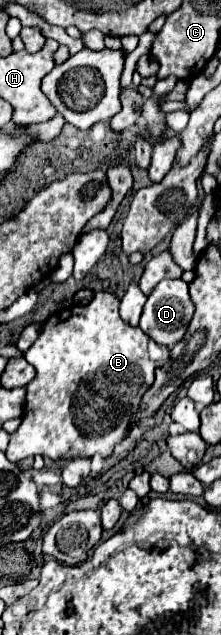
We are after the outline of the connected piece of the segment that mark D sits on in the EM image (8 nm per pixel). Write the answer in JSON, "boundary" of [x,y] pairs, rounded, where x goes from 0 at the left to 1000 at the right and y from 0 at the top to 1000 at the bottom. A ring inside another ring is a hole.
{"boundary":[[[738,439],[674,465],[656,483],[647,483],[647,496],[629,506],[629,515],[719,543],[738,546],[783,546],[801,537],[828,534],[846,512],[873,499],[873,477],[855,471],[855,458],[846,458],[846,446],[828,439]]]}

